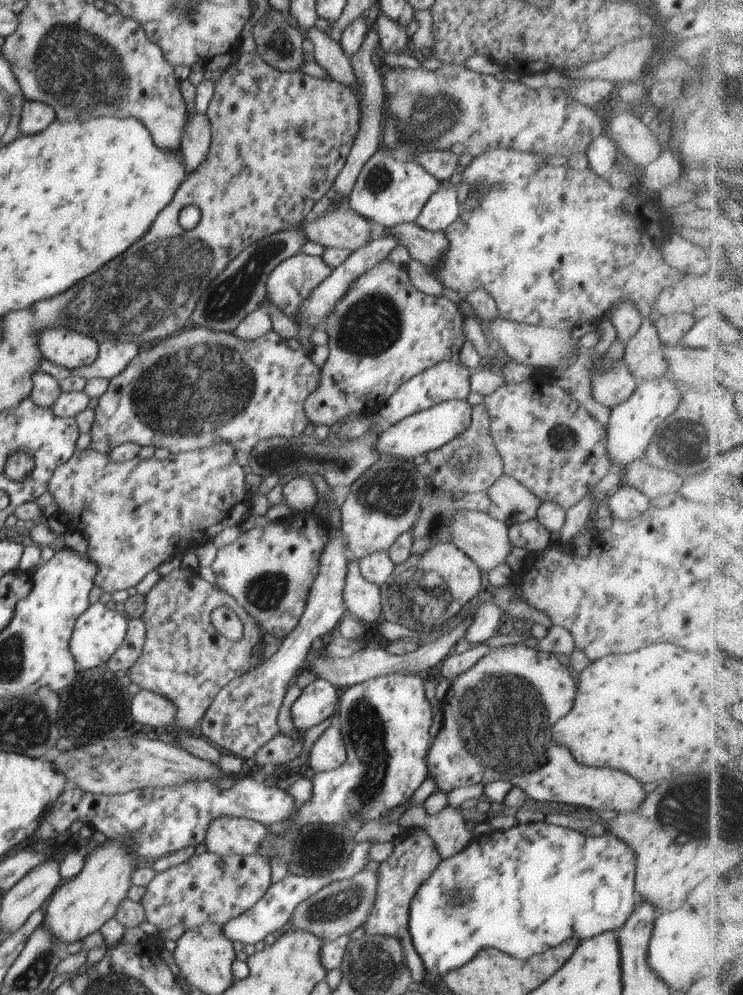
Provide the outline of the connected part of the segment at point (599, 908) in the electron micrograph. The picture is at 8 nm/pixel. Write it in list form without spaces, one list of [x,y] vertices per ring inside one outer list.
[[[516,823],[504,831],[493,830],[490,834],[472,838],[459,853],[451,856],[448,860],[441,860],[428,880],[420,885],[409,908],[409,931],[413,945],[422,959],[425,970],[428,970],[432,976],[438,976],[438,974],[444,976],[448,971],[464,966],[476,956],[478,951],[486,947],[497,948],[522,960],[522,958],[534,956],[534,954],[542,954],[552,946],[555,947],[562,944],[564,940],[567,941],[568,938],[581,941],[606,931],[616,932],[632,914],[639,899],[638,893],[634,890],[634,868],[636,868],[636,856],[634,856],[632,848],[624,840],[618,840],[618,837],[610,830],[606,830],[606,834],[596,836],[596,838],[574,832],[572,828],[560,828],[560,826],[552,826],[552,824]]]

